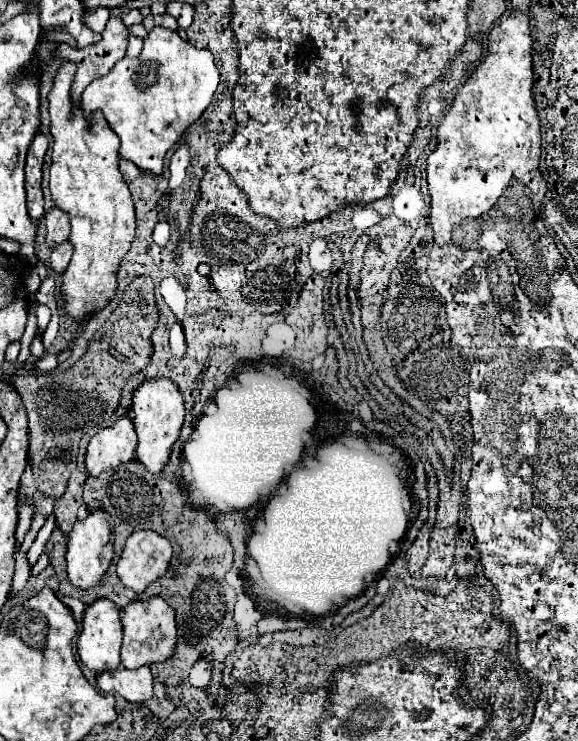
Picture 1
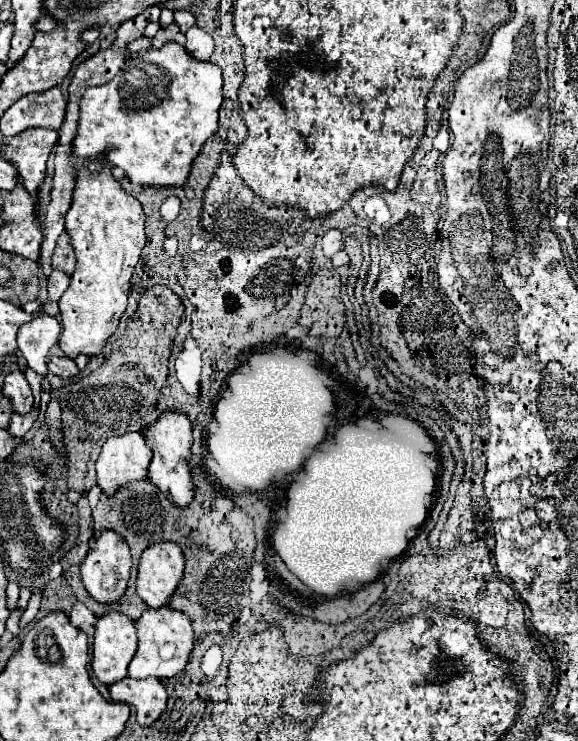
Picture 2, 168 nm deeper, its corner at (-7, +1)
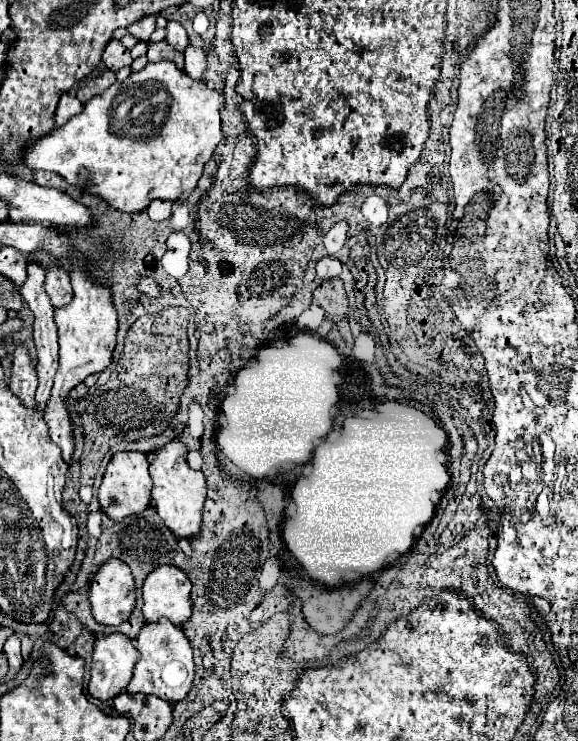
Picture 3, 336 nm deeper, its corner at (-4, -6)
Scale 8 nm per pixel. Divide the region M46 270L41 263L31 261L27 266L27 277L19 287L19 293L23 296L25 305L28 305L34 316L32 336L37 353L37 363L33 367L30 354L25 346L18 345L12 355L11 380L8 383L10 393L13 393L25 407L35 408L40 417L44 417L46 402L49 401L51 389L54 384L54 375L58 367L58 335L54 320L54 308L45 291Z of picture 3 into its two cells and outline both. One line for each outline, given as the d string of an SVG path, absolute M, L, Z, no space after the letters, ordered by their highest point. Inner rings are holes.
M31 261L27 266L27 277L25 282L19 287L19 293L23 296L25 305L28 305L34 316L32 336L37 353L37 363L34 369L37 372L38 386L34 395L36 412L40 417L44 417L46 402L49 401L51 389L54 384L54 375L58 367L58 335L57 326L54 320L54 308L49 299L49 294L45 291L46 270L41 263Z
M18 345L16 348L15 353L12 355L11 380L8 383L8 387L10 393L13 393L13 395L20 399L25 407L34 408L34 395L38 386L37 372L31 365L32 360L30 359L28 349L22 345Z

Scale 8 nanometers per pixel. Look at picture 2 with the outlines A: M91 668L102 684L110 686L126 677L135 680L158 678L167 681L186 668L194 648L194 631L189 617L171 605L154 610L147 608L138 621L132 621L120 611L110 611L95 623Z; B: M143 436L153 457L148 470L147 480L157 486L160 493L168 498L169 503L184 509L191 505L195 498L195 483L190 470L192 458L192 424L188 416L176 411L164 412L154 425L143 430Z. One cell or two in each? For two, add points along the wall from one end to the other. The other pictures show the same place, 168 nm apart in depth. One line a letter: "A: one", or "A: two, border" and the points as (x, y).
A: two, border (135, 621), (136, 648), (127, 666), (128, 676)
B: one

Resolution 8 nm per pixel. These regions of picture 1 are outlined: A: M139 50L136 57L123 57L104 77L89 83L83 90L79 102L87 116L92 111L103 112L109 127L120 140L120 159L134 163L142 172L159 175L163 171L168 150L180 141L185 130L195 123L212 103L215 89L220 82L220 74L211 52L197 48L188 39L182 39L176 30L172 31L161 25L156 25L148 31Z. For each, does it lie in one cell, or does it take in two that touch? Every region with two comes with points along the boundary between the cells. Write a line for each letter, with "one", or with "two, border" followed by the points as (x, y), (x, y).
A: one

